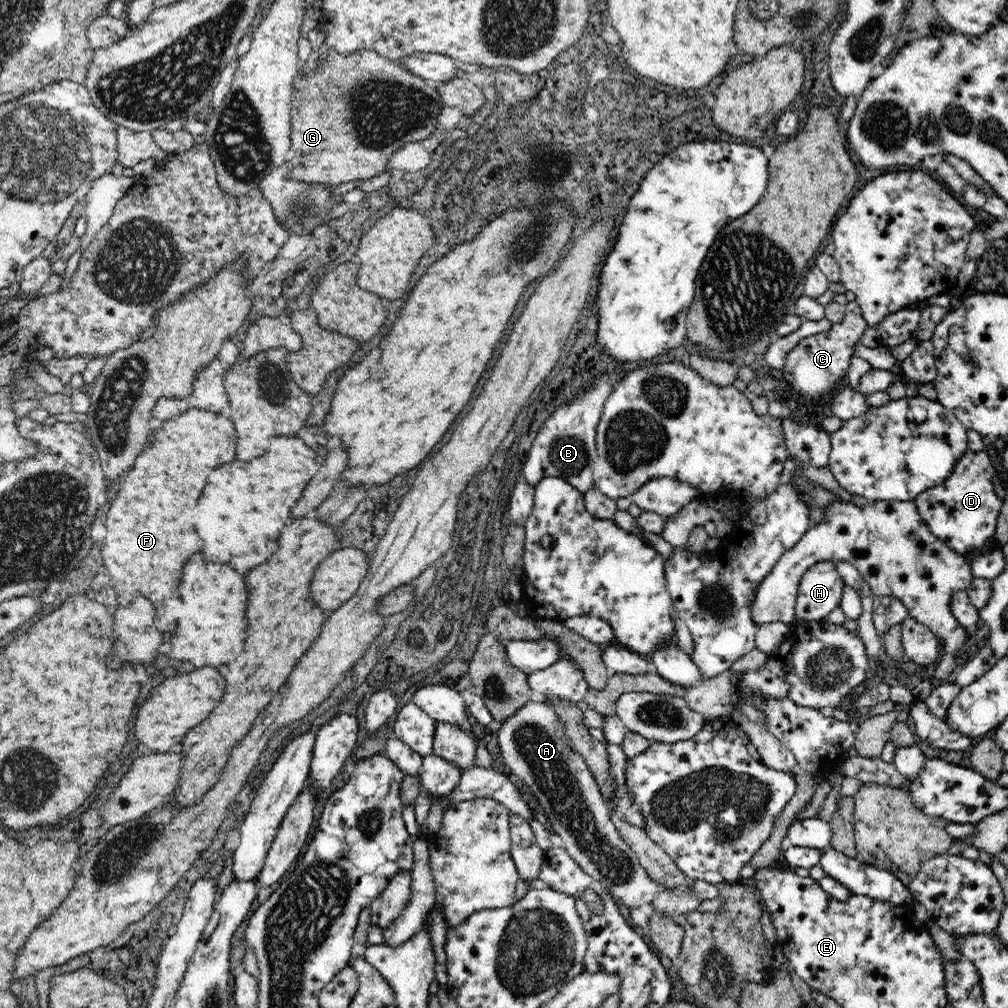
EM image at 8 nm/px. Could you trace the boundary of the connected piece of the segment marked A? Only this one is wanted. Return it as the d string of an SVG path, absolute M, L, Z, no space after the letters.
M530 700L500 723L496 731L504 763L510 773L522 778L525 788L535 796L556 832L557 844L626 908L634 910L642 904L651 904L660 891L658 882L646 873L637 855L619 834L594 775L570 744L566 727L555 709L545 702Z

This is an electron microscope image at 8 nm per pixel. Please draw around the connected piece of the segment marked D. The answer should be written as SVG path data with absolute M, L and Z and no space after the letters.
M966 450L958 458L952 474L942 484L924 490L914 500L932 534L965 558L988 550L1002 550L993 540L997 518L1004 501L996 495L999 490L996 474L997 471L986 450L982 452Z

